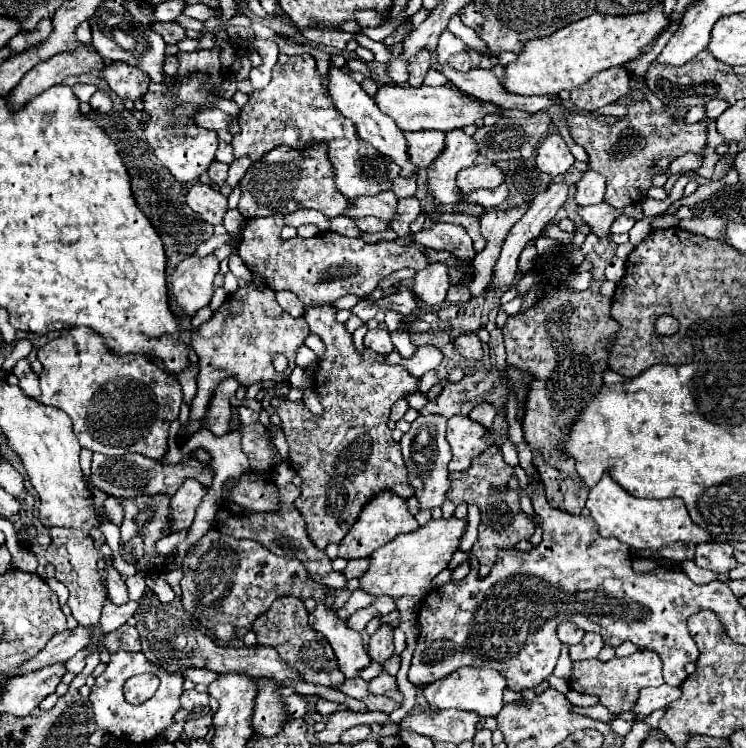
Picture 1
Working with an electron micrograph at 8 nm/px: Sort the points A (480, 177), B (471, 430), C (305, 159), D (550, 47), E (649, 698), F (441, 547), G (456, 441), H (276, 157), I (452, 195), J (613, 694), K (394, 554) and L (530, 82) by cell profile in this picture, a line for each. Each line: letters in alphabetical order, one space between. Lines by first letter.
A
B G
C H
D L
E
F K
I
J

